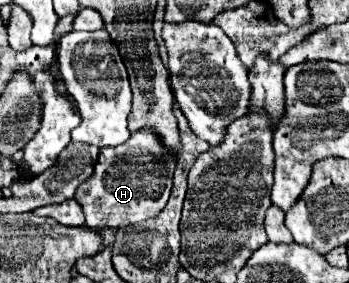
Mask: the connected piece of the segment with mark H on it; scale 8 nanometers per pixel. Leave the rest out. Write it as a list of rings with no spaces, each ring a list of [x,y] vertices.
[[[146,128],[134,132],[116,148],[102,148],[96,168],[76,190],[76,200],[86,214],[90,228],[124,228],[158,216],[170,196],[176,156],[162,148],[158,138]]]

